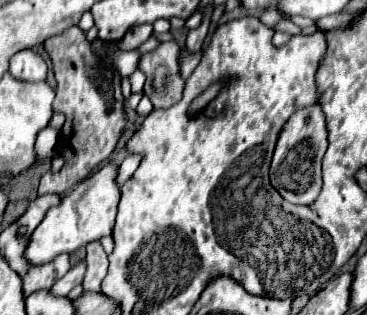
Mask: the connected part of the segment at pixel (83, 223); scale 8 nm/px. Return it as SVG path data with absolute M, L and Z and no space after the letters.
M108 162L98 168L94 174L84 178L72 192L68 192L58 206L52 206L40 226L34 230L30 244L26 248L26 258L32 266L50 262L54 256L62 252L74 252L88 242L100 240L102 236L110 236L116 220L116 206L120 200L120 190L116 184L118 166Z

